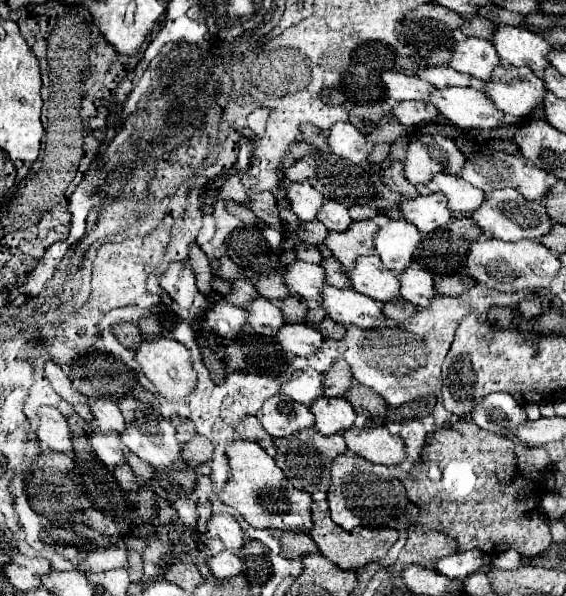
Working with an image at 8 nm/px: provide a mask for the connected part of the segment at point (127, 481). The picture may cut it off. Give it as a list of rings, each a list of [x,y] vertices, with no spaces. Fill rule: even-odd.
[[[127,464],[117,465],[113,468],[113,475],[122,489],[129,492],[137,492],[139,485],[133,471]]]

